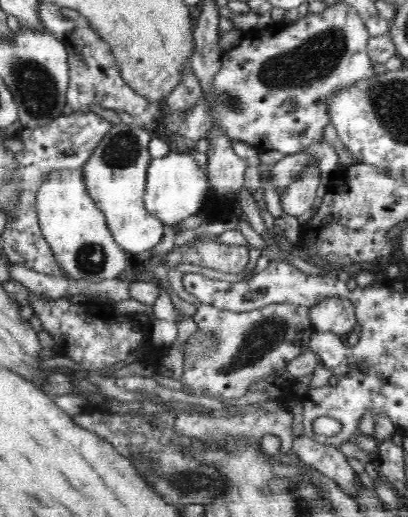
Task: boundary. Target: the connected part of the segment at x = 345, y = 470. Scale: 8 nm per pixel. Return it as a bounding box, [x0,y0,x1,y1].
[291,434,361,498]

